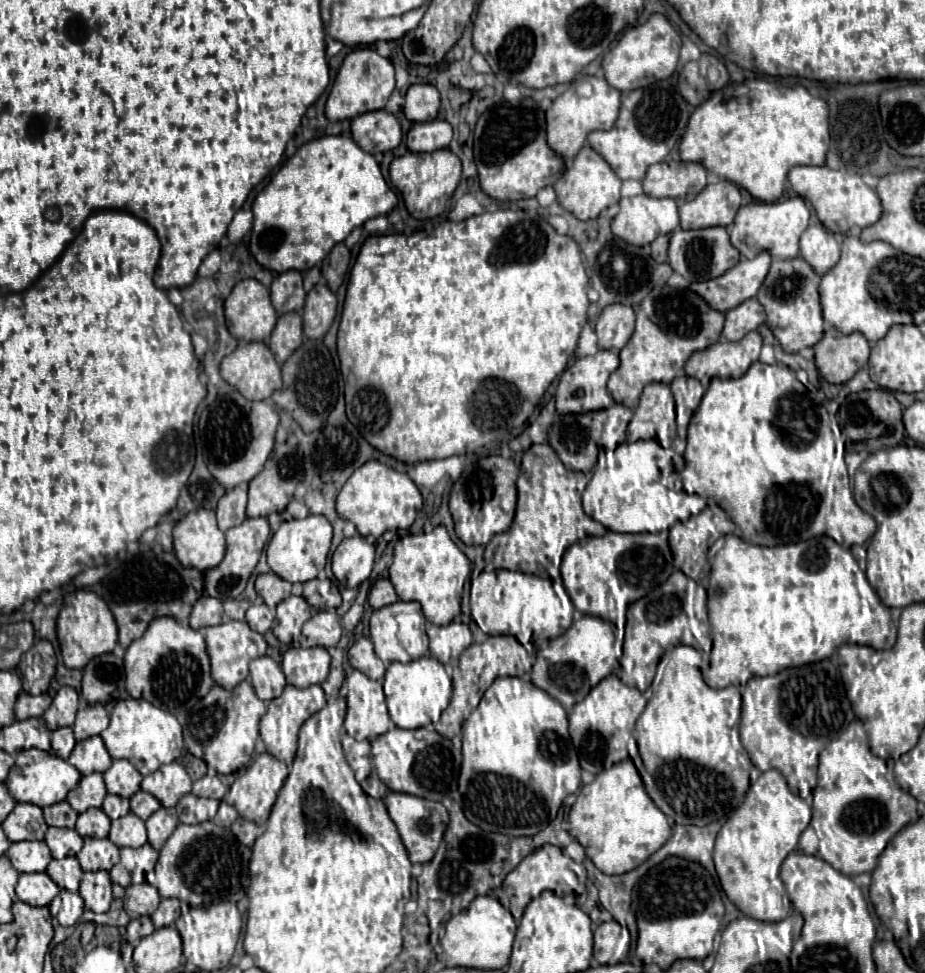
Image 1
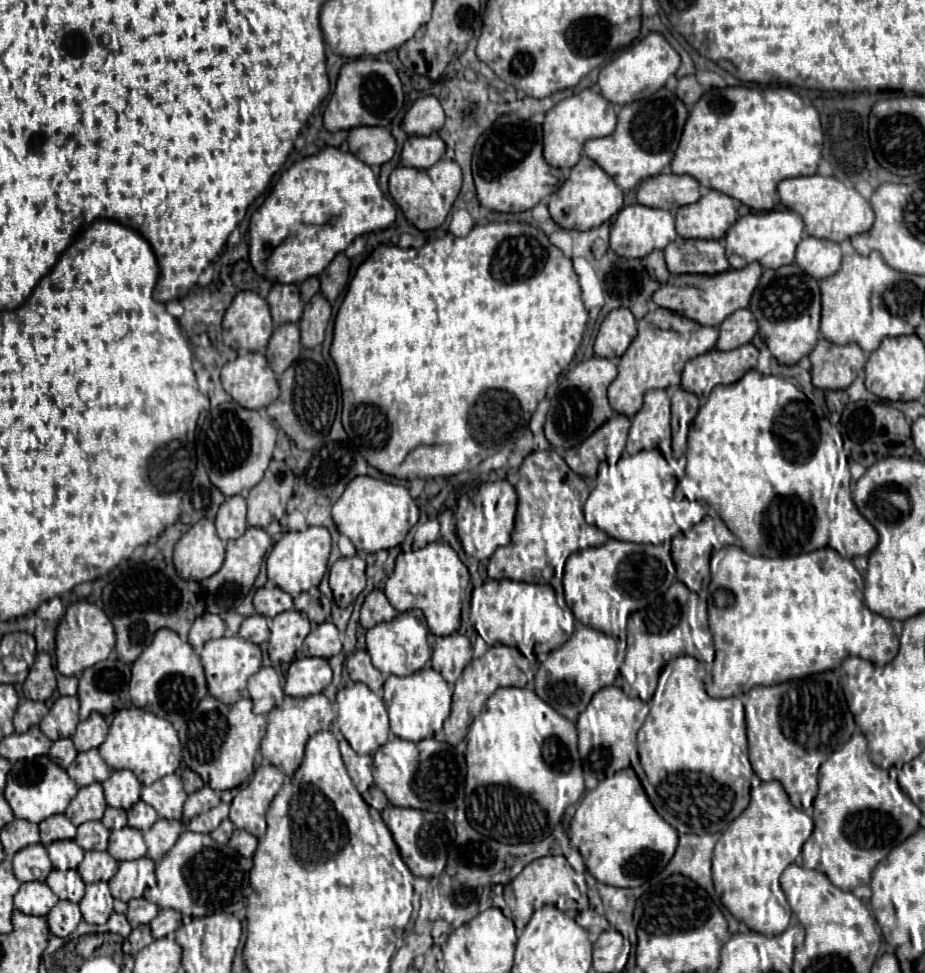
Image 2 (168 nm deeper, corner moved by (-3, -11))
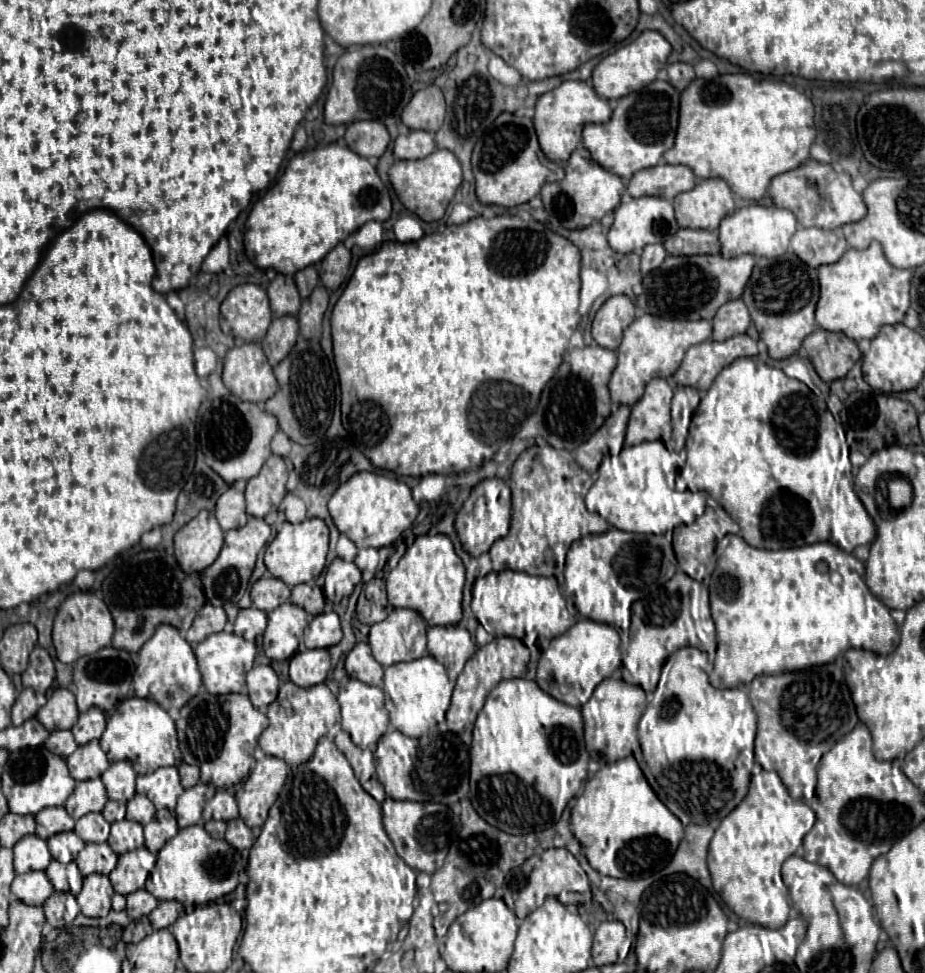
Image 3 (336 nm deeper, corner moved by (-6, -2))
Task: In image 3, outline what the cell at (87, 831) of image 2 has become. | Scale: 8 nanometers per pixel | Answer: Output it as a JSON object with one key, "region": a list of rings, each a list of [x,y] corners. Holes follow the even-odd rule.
{"region":[[[88,813],[76,821],[74,833],[86,843],[104,843],[110,833],[110,823],[102,813]]]}

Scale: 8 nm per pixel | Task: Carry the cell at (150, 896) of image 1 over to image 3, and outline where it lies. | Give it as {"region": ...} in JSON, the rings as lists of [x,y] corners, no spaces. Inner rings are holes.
{"region":[[[146,889],[134,891],[130,895],[126,895],[126,913],[130,915],[130,919],[140,919],[144,915],[150,915],[154,911],[154,907],[158,907],[158,899],[154,895],[150,895]]]}

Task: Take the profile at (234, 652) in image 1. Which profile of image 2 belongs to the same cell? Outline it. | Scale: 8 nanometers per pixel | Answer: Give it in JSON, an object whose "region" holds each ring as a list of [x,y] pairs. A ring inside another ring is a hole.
{"region":[[[231,636],[231,638],[217,638],[209,640],[203,650],[201,650],[201,664],[205,670],[207,678],[207,688],[209,694],[215,696],[217,700],[223,700],[225,704],[235,704],[237,700],[243,698],[247,680],[261,668],[261,650],[257,644],[251,644],[245,638]]]}

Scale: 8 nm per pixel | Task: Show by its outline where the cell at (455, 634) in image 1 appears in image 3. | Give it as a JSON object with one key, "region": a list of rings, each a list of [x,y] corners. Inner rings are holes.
{"region":[[[430,627],[428,631],[428,653],[446,667],[452,685],[456,683],[458,673],[464,669],[464,663],[474,655],[474,651],[476,645],[464,627]]]}

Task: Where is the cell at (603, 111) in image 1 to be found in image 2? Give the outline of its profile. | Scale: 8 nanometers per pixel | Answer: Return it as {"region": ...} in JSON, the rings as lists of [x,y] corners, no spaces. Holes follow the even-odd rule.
{"region":[[[585,88],[579,94],[573,94],[559,104],[555,104],[547,114],[543,122],[543,158],[549,166],[569,170],[573,168],[583,152],[583,144],[589,138],[601,138],[609,136],[615,130],[617,116],[611,102],[607,102],[597,90]]]}

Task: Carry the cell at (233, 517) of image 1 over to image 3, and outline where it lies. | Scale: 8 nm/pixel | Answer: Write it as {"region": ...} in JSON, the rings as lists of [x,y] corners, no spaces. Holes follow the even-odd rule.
{"region":[[[230,487],[224,495],[220,495],[216,503],[216,517],[224,531],[244,527],[248,521],[244,509],[244,493],[238,493],[234,487]]]}

